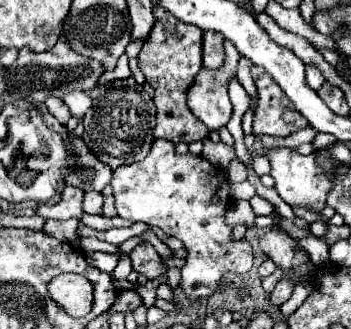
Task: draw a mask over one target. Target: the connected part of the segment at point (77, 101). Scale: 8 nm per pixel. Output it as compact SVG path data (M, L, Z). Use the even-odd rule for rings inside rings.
M71 91L69 95L65 95L65 97L63 97L63 103L69 107L71 115L83 117L83 115L85 115L85 111L91 107L93 99L91 99L87 93L83 93L83 91Z

